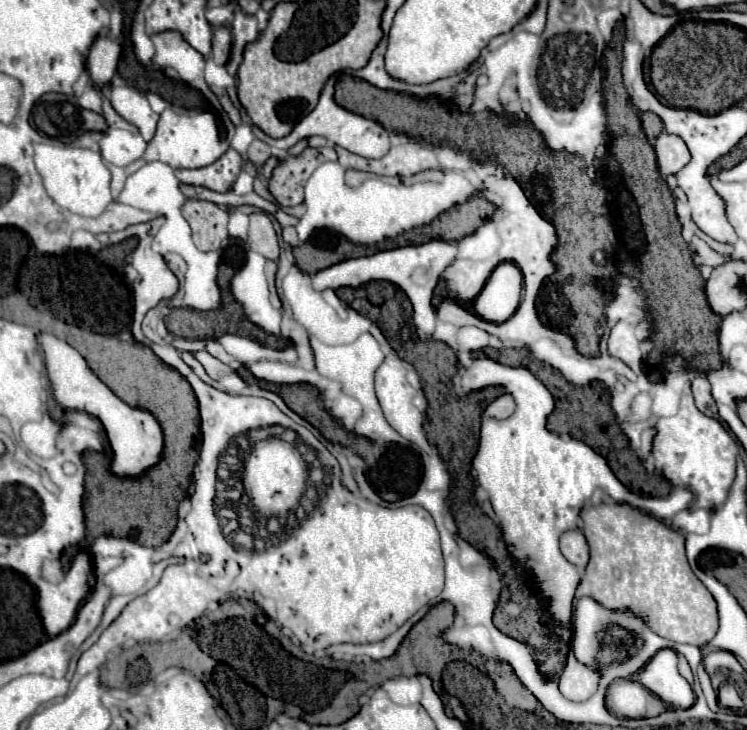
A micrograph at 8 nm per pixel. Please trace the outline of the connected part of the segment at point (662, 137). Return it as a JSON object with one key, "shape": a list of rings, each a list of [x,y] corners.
{"shape":[[[660,133],[654,149],[658,155],[658,165],[662,175],[678,173],[690,161],[690,149],[686,149],[686,143],[682,141],[682,137]]]}

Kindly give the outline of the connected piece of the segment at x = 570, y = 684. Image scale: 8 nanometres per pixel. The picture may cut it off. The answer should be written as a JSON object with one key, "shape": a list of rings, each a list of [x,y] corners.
{"shape":[[[574,655],[568,657],[560,675],[560,691],[572,701],[588,699],[596,689],[584,689],[584,667],[574,667]]]}

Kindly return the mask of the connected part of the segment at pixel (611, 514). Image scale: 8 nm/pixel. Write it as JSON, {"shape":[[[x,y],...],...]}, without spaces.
{"shape":[[[602,503],[598,507],[584,507],[580,513],[584,521],[584,535],[590,545],[590,563],[586,567],[586,575],[620,575],[620,581],[616,585],[604,585],[602,591],[590,589],[588,585],[580,585],[576,591],[576,597],[590,595],[598,603],[610,609],[630,609],[636,615],[644,617],[654,633],[660,637],[672,639],[676,643],[692,643],[692,645],[706,645],[718,631],[718,605],[712,597],[712,593],[700,583],[700,579],[692,573],[688,561],[686,561],[686,539],[680,531],[664,525],[664,521],[652,517],[650,513],[642,509],[634,509],[632,505],[622,503]]]}

